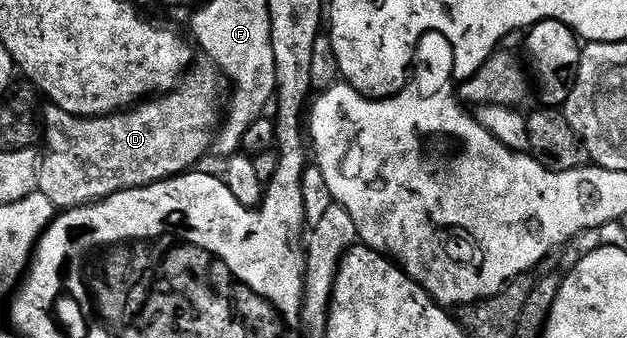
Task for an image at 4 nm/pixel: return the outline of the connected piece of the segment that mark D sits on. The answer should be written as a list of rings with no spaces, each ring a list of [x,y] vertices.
[[[207,61],[204,64],[204,67],[192,66],[191,70],[183,76],[182,83],[174,91],[168,91],[158,97],[148,98],[122,113],[98,115],[95,119],[86,119],[80,115],[65,113],[61,108],[54,105],[44,106],[41,111],[41,139],[44,144],[47,142],[47,152],[42,152],[39,164],[38,190],[40,193],[45,197],[49,197],[49,201],[53,201],[56,209],[70,209],[83,207],[87,203],[98,203],[100,199],[109,197],[118,191],[128,191],[134,187],[148,187],[150,183],[159,183],[162,179],[173,179],[176,175],[190,172],[193,167],[193,164],[191,164],[191,131],[195,131],[199,127],[200,141],[207,144],[207,147],[212,146],[223,117],[223,95],[221,94],[221,81],[223,82],[223,79],[221,73],[213,63]]]

